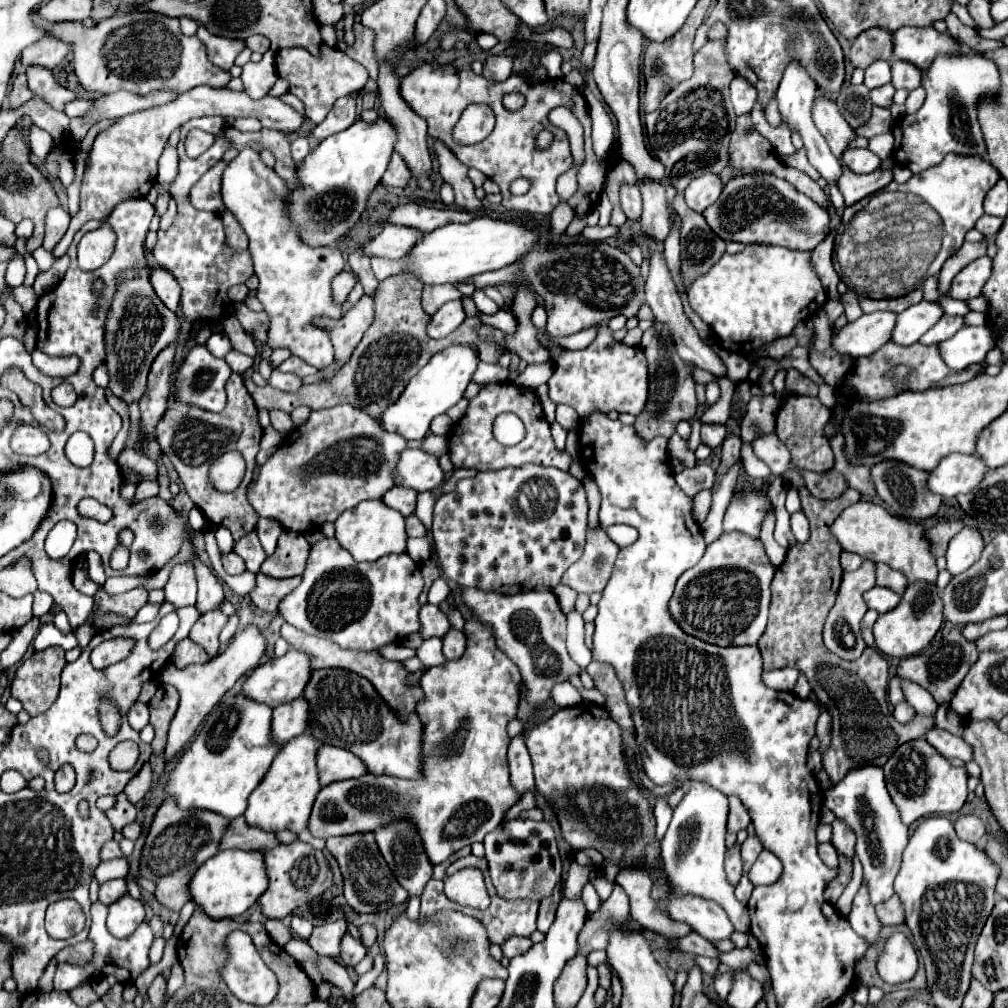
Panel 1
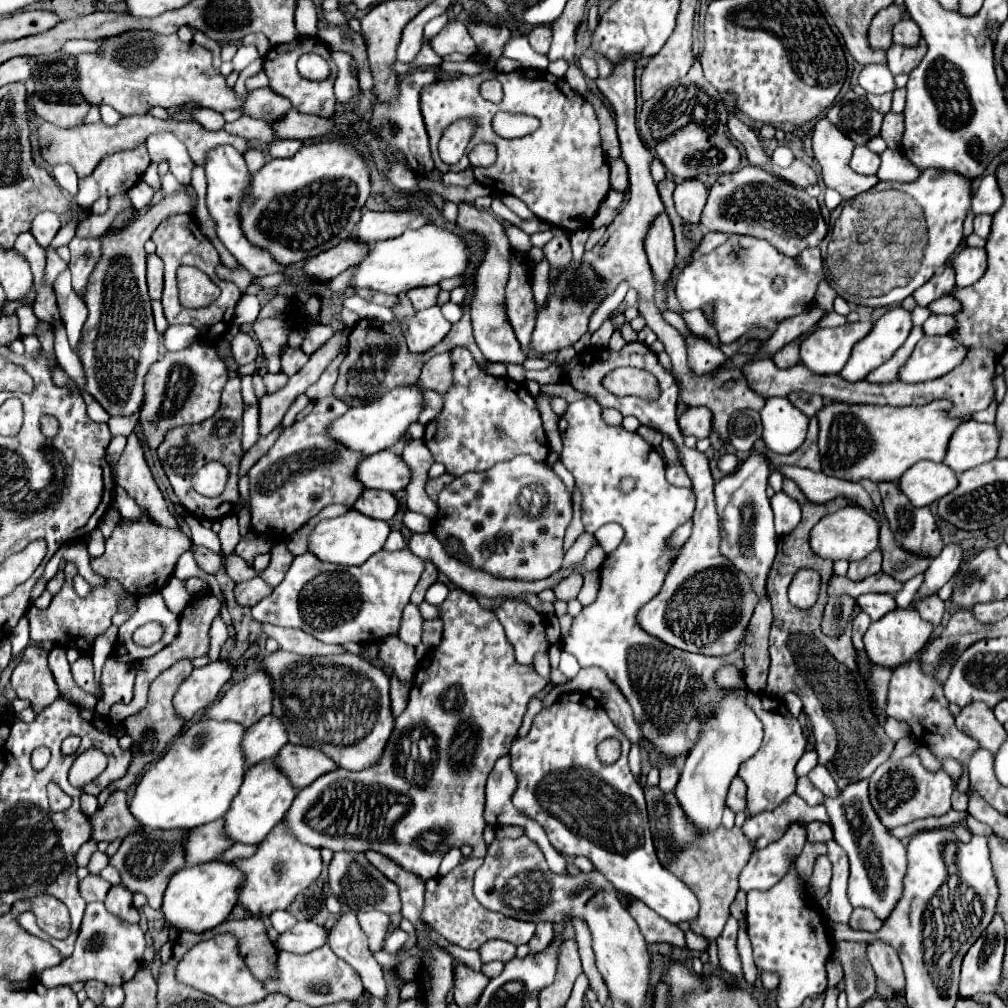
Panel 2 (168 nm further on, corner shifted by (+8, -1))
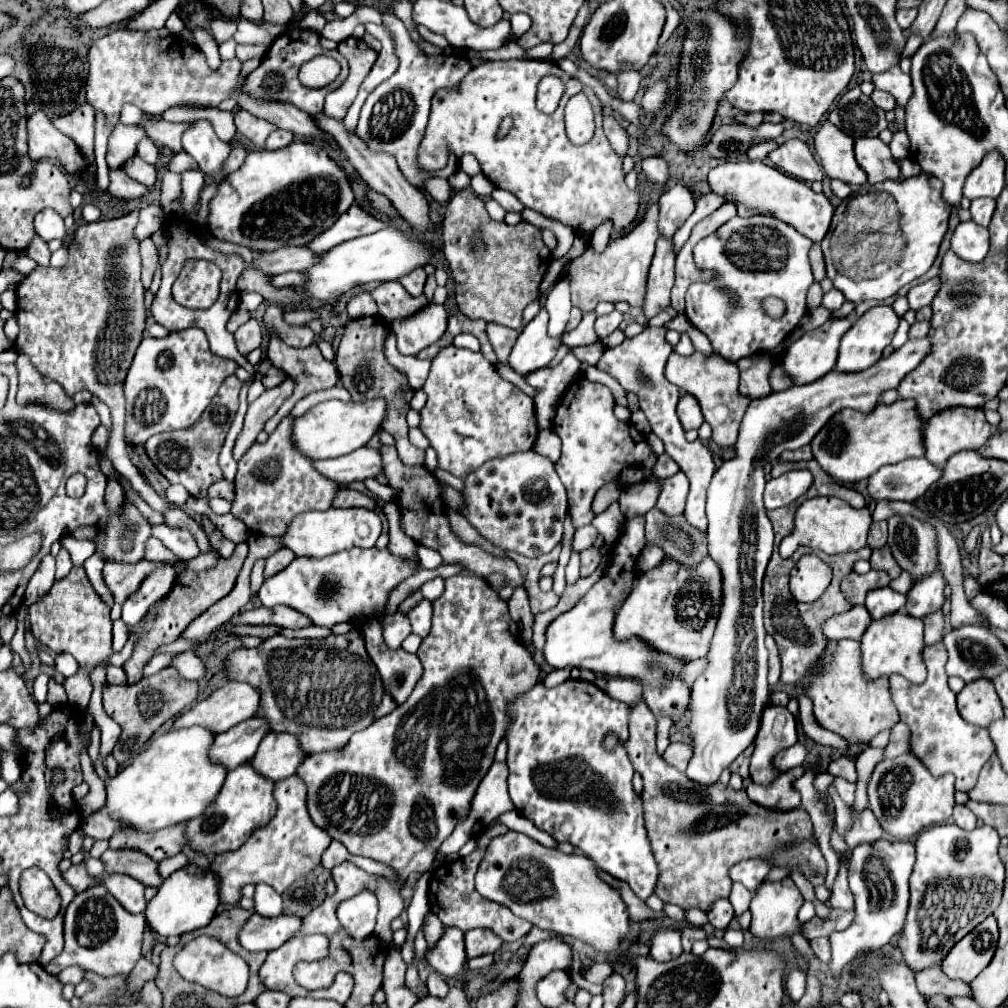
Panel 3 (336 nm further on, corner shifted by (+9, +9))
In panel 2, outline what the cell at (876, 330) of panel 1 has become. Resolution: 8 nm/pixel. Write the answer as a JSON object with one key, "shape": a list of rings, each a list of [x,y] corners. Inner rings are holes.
{"shape":[[[858,321],[834,329],[818,329],[800,347],[800,363],[816,375],[840,373],[846,365],[854,343],[864,339],[872,323]]]}

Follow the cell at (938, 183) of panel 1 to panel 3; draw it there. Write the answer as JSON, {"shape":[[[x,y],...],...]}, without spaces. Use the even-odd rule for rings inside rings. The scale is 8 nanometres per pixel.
{"shape":[[[919,173],[915,177],[907,177],[907,179],[887,179],[883,183],[877,185],[883,191],[889,191],[901,211],[901,229],[905,233],[907,239],[907,247],[903,253],[903,259],[897,263],[897,267],[887,269],[883,275],[875,277],[875,279],[863,279],[863,281],[853,281],[847,279],[845,275],[839,275],[835,271],[835,265],[831,263],[831,259],[825,259],[827,263],[827,277],[833,281],[833,287],[839,289],[847,301],[853,303],[861,303],[861,301],[869,301],[869,299],[877,299],[883,301],[891,295],[895,295],[903,285],[913,283],[915,279],[923,277],[929,267],[933,265],[939,245],[943,241],[943,237],[947,235],[949,229],[949,215],[951,215],[951,205],[943,203],[943,183],[939,183],[939,179],[935,179],[935,175],[927,175],[927,173]]]}

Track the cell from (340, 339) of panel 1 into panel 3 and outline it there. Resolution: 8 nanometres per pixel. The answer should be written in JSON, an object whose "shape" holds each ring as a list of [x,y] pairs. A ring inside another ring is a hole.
{"shape":[[[289,377],[281,385],[277,385],[273,389],[265,389],[265,393],[261,397],[257,397],[253,403],[249,403],[249,409],[245,415],[245,425],[239,433],[235,449],[233,449],[235,459],[241,459],[241,455],[255,443],[257,435],[263,431],[265,421],[277,413],[277,409],[293,393],[293,389],[295,389],[295,379]]]}

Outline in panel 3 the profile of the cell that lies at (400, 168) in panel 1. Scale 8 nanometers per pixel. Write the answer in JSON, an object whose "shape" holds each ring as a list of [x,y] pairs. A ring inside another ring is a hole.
{"shape":[[[431,177],[427,179],[425,187],[423,187],[435,201],[447,201],[449,195],[451,195],[451,187],[447,183],[447,179],[441,179],[441,177]]]}

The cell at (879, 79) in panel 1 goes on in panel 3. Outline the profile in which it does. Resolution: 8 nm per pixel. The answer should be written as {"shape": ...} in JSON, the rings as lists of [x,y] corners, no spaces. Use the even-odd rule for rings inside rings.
{"shape":[[[899,65],[889,67],[887,71],[883,71],[879,75],[873,75],[871,79],[873,79],[875,89],[885,89],[897,99],[899,105],[903,105],[903,107],[907,105],[907,101],[909,101],[909,97],[913,93],[913,87],[911,87],[911,77],[905,75],[899,69]]]}

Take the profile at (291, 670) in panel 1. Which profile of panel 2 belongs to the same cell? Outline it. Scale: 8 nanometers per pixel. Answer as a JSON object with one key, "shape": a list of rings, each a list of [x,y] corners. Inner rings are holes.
{"shape":[[[256,671],[240,683],[234,683],[222,699],[214,701],[204,717],[218,721],[236,721],[244,727],[254,725],[264,715],[272,711],[272,685],[268,685],[268,675]]]}

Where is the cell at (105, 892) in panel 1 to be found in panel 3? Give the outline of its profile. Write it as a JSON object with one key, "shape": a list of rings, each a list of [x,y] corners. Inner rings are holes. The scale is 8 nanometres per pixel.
{"shape":[[[79,863],[79,865],[71,865],[69,871],[63,873],[65,881],[79,893],[79,891],[87,891],[87,887],[95,887],[95,885],[101,885],[101,879],[93,877],[87,873],[85,869],[85,863]]]}

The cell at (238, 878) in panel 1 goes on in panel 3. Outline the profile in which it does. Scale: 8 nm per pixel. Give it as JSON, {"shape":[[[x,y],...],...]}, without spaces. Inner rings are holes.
{"shape":[[[189,863],[179,871],[171,873],[163,881],[157,895],[147,903],[145,917],[149,927],[153,927],[159,935],[169,937],[169,935],[183,935],[187,931],[209,925],[217,907],[219,907],[219,879],[215,879],[215,871],[201,869]]]}

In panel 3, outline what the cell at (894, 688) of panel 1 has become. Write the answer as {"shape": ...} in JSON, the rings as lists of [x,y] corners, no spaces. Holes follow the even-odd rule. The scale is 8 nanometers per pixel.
{"shape":[[[937,643],[933,647],[925,645],[921,655],[927,667],[927,679],[921,685],[915,685],[903,679],[901,675],[891,675],[893,703],[901,715],[901,721],[907,723],[911,731],[911,753],[917,755],[933,775],[939,777],[943,773],[953,773],[955,789],[969,791],[973,789],[981,767],[995,751],[991,737],[987,735],[987,729],[969,725],[961,719],[955,705],[955,693],[947,685],[947,673],[945,673],[947,651],[943,643]]]}

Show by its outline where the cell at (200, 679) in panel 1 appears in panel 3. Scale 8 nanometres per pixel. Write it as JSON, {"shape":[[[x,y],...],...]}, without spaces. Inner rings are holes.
{"shape":[[[185,651],[181,655],[177,655],[173,659],[173,667],[187,679],[187,681],[201,681],[207,673],[207,667],[205,663],[193,653],[193,651]]]}

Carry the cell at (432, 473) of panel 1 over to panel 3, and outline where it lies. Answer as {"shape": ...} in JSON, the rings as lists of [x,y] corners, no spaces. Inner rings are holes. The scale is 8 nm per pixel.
{"shape":[[[361,447],[335,459],[315,461],[315,469],[325,477],[335,479],[339,485],[347,485],[351,481],[365,481],[383,475],[383,459],[379,449]]]}

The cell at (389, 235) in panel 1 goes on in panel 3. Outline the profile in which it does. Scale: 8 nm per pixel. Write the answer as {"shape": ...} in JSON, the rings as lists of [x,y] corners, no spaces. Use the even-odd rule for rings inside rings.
{"shape":[[[283,247],[273,253],[263,253],[255,259],[257,267],[267,275],[277,275],[285,271],[301,271],[305,273],[307,267],[313,267],[319,261],[319,253],[307,247]]]}

